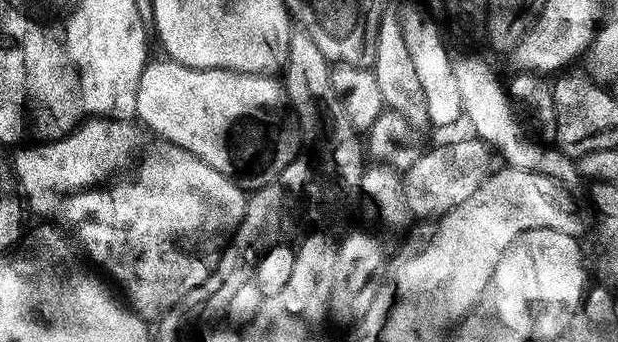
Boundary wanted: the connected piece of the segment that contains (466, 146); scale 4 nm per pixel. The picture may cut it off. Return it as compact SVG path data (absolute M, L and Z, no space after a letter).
M478 137L459 139L431 150L429 148L417 157L415 163L402 174L402 189L408 214L419 221L436 221L460 203L465 203L479 189L492 172L493 156L490 146Z

